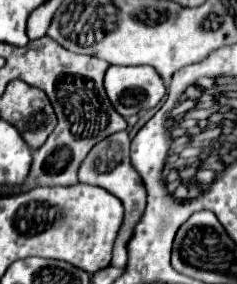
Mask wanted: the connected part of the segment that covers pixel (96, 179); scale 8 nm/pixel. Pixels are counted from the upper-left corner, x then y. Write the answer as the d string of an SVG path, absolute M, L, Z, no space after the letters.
M126 131L114 133L106 139L102 139L98 145L94 145L92 151L88 153L88 157L84 159L78 177L80 177L82 183L104 187L106 191L110 191L112 195L116 195L122 201L122 205L124 205L124 225L120 227L120 233L118 233L116 243L114 243L112 265L114 267L126 267L126 263L128 263L128 243L132 239L132 233L134 233L138 219L142 219L140 215L146 209L146 185L142 183L142 177L138 175L138 171L130 163L130 137L128 137L128 133Z

